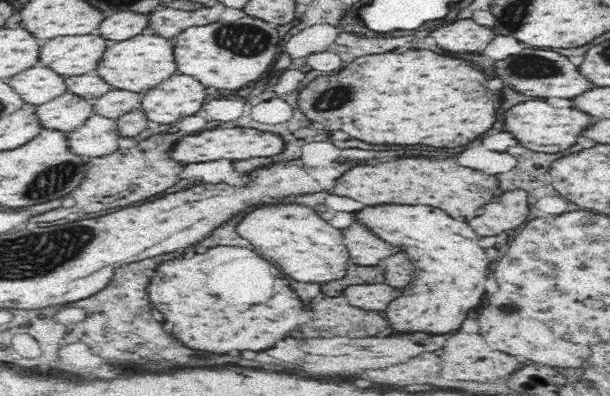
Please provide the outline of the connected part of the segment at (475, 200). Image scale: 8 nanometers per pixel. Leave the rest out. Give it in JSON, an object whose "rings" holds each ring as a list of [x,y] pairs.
{"rings":[[[406,158],[398,162],[380,162],[376,166],[356,166],[338,178],[334,192],[340,196],[350,196],[362,204],[432,204],[444,208],[450,216],[476,216],[484,204],[496,200],[494,192],[500,182],[496,176],[476,172],[474,168],[464,168],[456,160],[424,160]]]}

